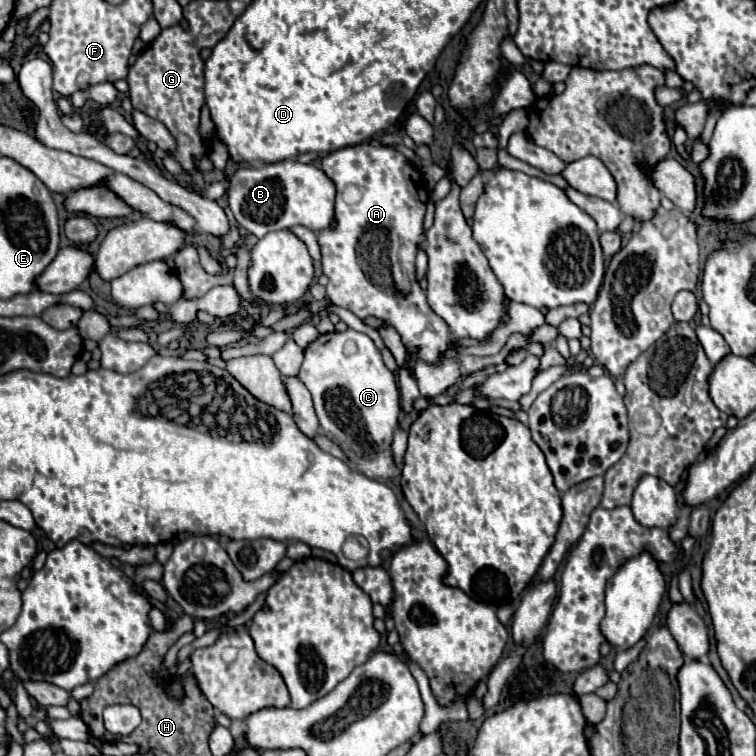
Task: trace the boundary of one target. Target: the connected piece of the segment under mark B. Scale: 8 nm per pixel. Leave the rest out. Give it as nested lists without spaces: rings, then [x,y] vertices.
[[[283,160],[277,164],[239,168],[229,178],[229,208],[237,222],[257,238],[267,232],[285,230],[301,224],[313,232],[335,228],[335,184],[333,180],[313,164],[301,164],[297,160]]]

